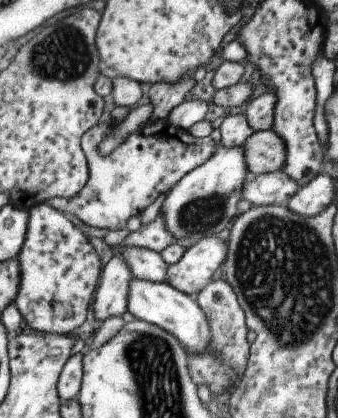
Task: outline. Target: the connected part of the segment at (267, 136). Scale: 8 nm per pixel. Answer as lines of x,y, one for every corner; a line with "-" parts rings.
271,129
253,133
241,148
250,176
281,170
285,160
285,147
282,139

